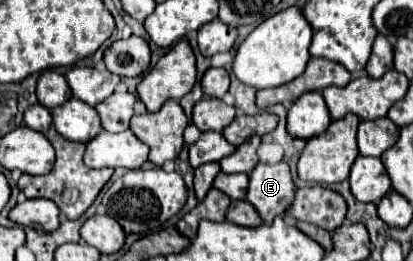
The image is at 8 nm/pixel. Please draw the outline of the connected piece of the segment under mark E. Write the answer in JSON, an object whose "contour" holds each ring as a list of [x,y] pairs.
{"contour":[[[282,160],[278,164],[256,164],[250,172],[250,186],[246,198],[258,210],[260,218],[270,224],[278,214],[284,214],[294,200],[294,182],[290,166]]]}

